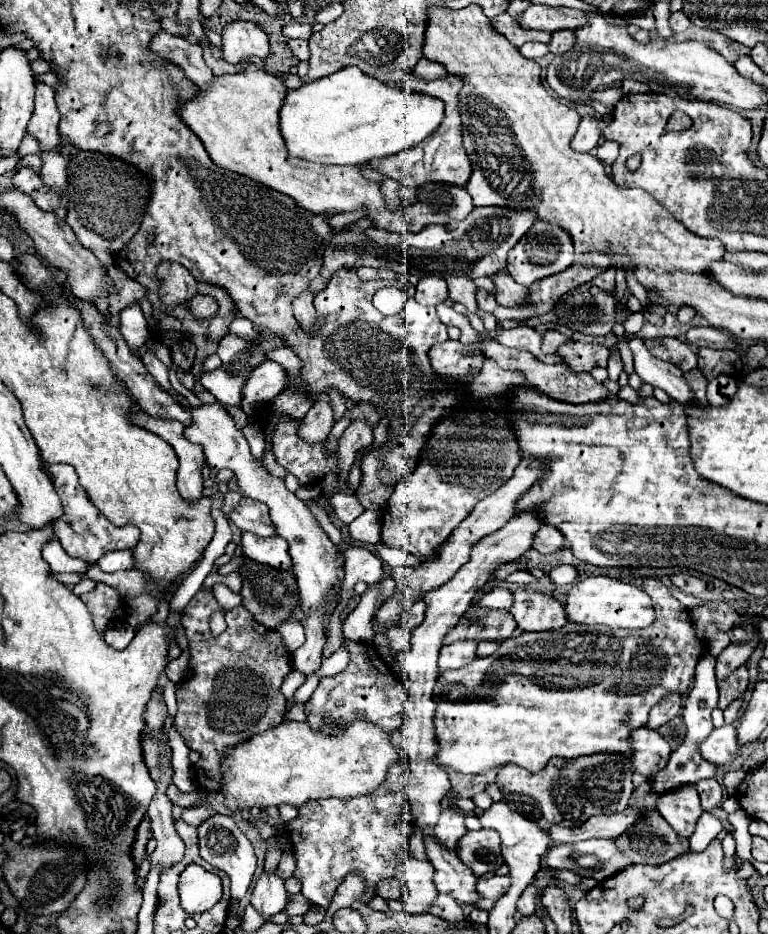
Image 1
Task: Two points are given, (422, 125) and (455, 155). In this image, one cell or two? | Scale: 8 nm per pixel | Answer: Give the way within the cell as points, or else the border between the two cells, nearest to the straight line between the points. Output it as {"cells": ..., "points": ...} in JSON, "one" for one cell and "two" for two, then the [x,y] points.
{"cells":"two","points":[[395,154],[422,142],[427,136],[435,132],[444,118],[444,104],[438,101],[438,98],[417,93],[410,95],[404,91]]}

